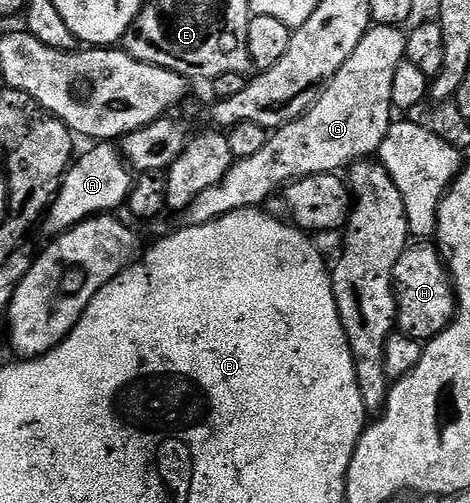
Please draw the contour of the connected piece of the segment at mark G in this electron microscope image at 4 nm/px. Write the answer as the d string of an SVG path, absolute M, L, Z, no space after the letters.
M372 25L371 29L368 30L367 35L361 40L361 44L357 44L357 48L353 48L353 56L349 56L349 60L345 60L345 64L341 64L341 68L332 76L330 82L326 83L322 87L319 99L306 110L297 120L293 120L289 124L285 124L279 130L274 131L268 137L265 148L261 148L261 152L256 152L254 156L248 158L241 158L232 161L229 172L225 172L225 176L221 181L213 188L207 188L205 192L201 192L201 196L197 196L197 200L193 200L193 204L187 207L185 211L186 221L192 226L200 226L206 222L212 222L215 218L225 216L229 212L234 210L250 210L252 208L259 208L264 205L263 201L274 192L275 189L278 191L280 188L286 187L292 182L296 182L299 178L305 176L313 176L314 174L333 174L342 171L344 168L350 167L351 163L360 160L370 159L372 156L378 155L381 144L385 140L385 136L389 132L393 121L393 107L391 101L393 100L393 72L397 72L397 68L407 57L407 36L402 29L393 26L377 26Z

